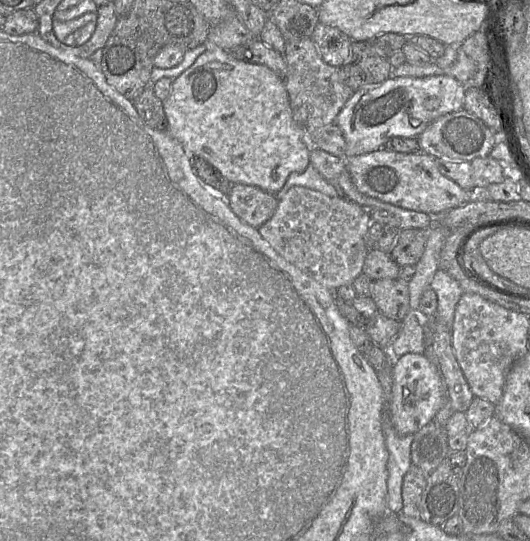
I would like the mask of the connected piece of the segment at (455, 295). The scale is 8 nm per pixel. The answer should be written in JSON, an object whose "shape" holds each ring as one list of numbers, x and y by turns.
{"shape":[[438,269,430,286,437,294,436,320,452,329,456,306,463,295,460,284,447,272]]}

